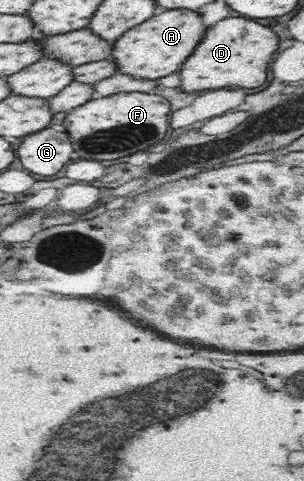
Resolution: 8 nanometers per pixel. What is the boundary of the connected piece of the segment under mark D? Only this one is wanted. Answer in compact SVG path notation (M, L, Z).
M249 17L224 18L209 27L203 40L180 68L180 89L201 92L221 88L257 88L265 83L269 62L279 47L279 38Z

